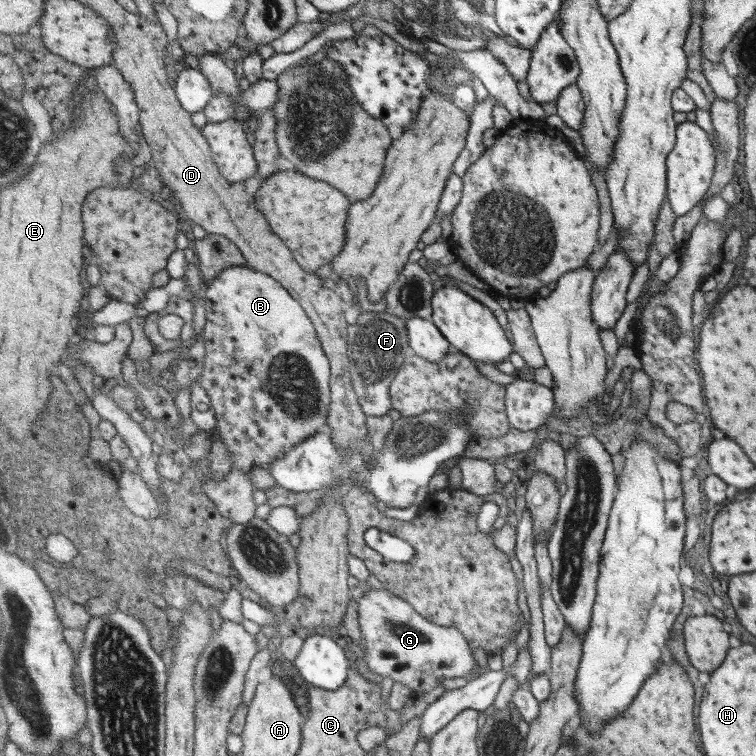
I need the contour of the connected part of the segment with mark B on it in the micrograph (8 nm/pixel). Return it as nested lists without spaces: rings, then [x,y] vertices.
[[[235,265],[226,268],[219,276],[205,282],[202,295],[205,298],[203,303],[205,304],[207,317],[207,324],[203,330],[203,343],[206,351],[202,372],[196,380],[209,393],[212,400],[211,406],[213,406],[213,410],[216,412],[217,424],[215,424],[213,433],[217,432],[219,434],[219,438],[223,440],[223,444],[227,446],[227,450],[229,450],[231,458],[233,458],[231,470],[245,470],[245,472],[250,474],[255,465],[271,473],[271,470],[273,470],[273,462],[277,462],[277,458],[281,458],[287,452],[291,452],[295,448],[295,445],[299,445],[301,442],[307,442],[309,438],[313,438],[313,434],[317,434],[317,430],[321,426],[329,424],[329,407],[332,404],[330,391],[332,368],[329,357],[322,347],[316,326],[313,324],[307,311],[272,275],[256,271],[251,266],[244,267]]]

